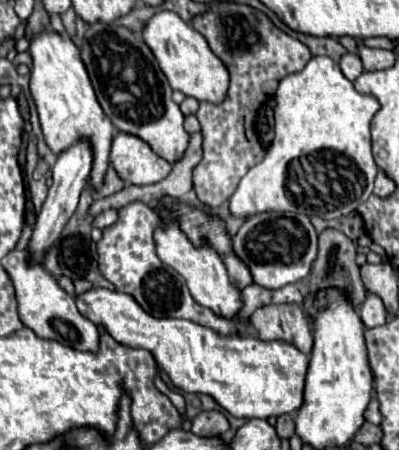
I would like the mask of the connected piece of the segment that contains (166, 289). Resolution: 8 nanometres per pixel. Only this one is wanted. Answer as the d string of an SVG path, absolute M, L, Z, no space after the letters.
M126 205L118 211L118 221L104 229L102 239L96 245L96 253L98 253L98 265L100 265L100 273L122 293L132 295L144 311L148 311L154 317L180 317L180 319L188 319L194 323L200 323L204 327L210 327L214 331L220 331L220 335L240 335L246 331L250 315L264 307L264 305L278 305L278 303L302 303L302 293L296 285L286 285L282 289L270 291L264 289L260 285L248 285L242 293L242 309L236 317L226 319L216 315L214 311L198 305L188 287L186 281L168 265L164 265L158 255L156 255L156 245L152 239L152 231L154 227L160 223L160 217L154 213L154 209L150 205Z

